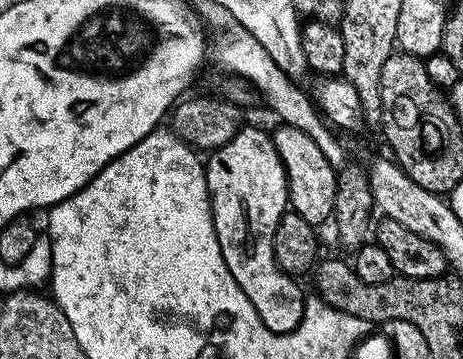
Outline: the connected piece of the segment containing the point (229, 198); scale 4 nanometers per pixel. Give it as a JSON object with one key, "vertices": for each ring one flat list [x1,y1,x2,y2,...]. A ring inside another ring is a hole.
{"vertices":[[242,126,231,142,212,149,210,156,213,157,205,164,205,177,223,262,227,262,231,278,239,282,239,290,255,306,263,326,275,334,293,332,303,318,307,293,275,262,273,235,279,218,287,210,289,187,273,137,261,128]]}

